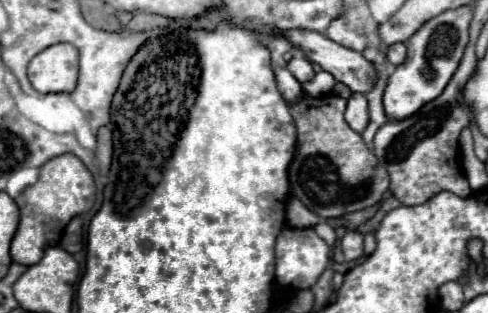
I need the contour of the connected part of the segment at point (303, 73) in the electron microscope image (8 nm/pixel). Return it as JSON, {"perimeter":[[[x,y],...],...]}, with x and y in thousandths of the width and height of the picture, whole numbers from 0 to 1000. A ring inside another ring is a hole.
{"perimeter":[[[602,169],[602,182],[598,182],[598,195],[586,208],[590,214],[590,227],[615,259],[615,265],[623,265],[623,259],[635,259],[635,252],[643,252],[643,220],[639,220],[639,208],[635,208],[635,195],[619,176],[619,169]]]}

